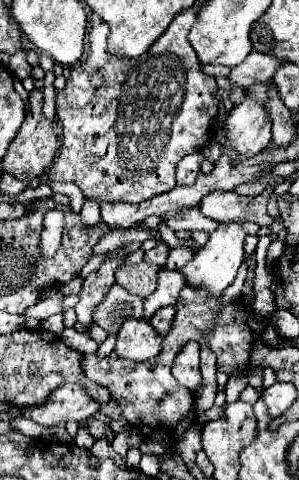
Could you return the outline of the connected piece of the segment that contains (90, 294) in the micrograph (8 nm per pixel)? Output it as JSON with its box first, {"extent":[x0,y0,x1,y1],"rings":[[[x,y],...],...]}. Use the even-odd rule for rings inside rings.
{"extent":[76,254,126,330],"rings":[[[122,254],[120,258],[110,258],[108,262],[104,262],[100,266],[100,270],[96,270],[88,278],[84,278],[84,286],[82,286],[82,292],[80,292],[80,302],[76,304],[76,314],[78,314],[78,322],[86,330],[92,328],[92,324],[94,324],[92,322],[92,312],[104,300],[106,292],[112,288],[114,272],[122,264],[124,258],[126,258],[126,254]]]}

